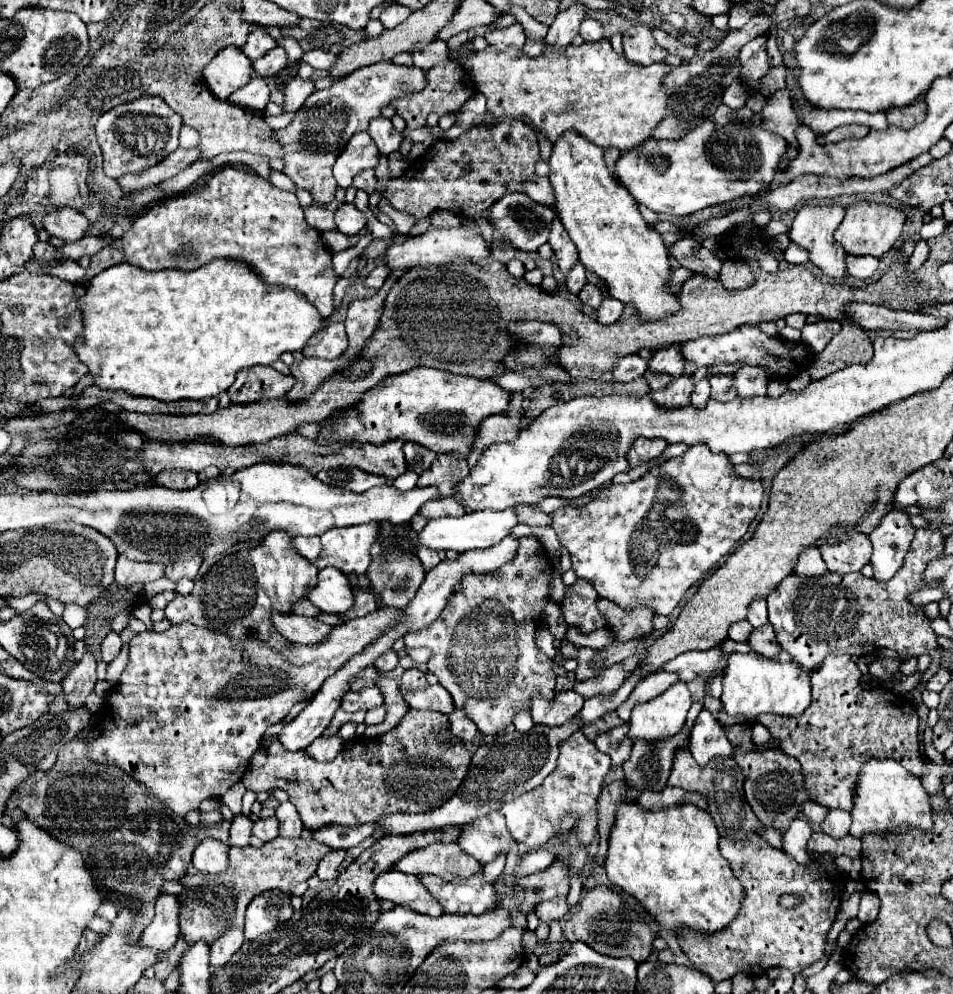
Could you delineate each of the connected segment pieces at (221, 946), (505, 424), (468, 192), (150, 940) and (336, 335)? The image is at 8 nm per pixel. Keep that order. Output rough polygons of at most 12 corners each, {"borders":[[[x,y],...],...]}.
{"borders":[[[226,929],[210,947],[210,971],[226,965],[242,943],[242,929]],[[522,393],[502,415],[488,417],[468,457],[470,469],[482,453],[502,441],[516,441],[526,419]],[[506,117],[472,129],[384,197],[416,219],[436,209],[488,217],[522,191],[540,151]],[[162,893],[142,945],[168,951],[178,939],[178,895]],[[344,323],[316,333],[304,357],[334,361],[348,347]]]}

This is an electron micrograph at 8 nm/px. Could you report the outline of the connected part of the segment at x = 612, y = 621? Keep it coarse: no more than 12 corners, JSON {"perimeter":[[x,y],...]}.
{"perimeter":[[598,599],[598,609],[618,641],[652,633],[654,611],[620,611]]}

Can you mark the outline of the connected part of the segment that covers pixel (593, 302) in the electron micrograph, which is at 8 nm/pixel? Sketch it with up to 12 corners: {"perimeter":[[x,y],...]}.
{"perimeter":[[586,283],[578,297],[590,305],[598,307],[604,293],[598,285]]}

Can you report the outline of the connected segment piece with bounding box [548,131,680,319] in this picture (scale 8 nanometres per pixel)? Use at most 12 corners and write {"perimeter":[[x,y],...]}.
{"perimeter":[[578,131],[552,145],[554,209],[610,297],[662,319],[662,237]]}

